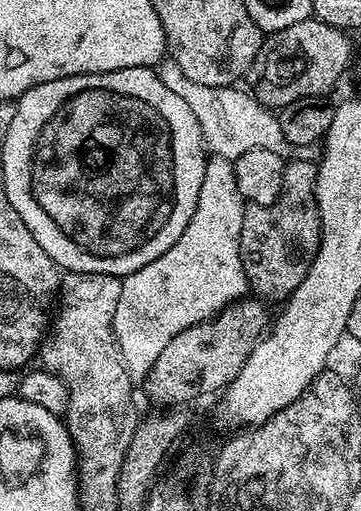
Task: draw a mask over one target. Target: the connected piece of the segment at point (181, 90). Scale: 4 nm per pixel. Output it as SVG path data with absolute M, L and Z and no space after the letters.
M170 58L164 59L157 71L161 82L165 82L165 86L169 86L169 90L178 94L189 110L193 110L193 118L197 118L197 126L201 126L203 143L214 155L224 156L233 162L253 149L269 150L282 157L292 153L291 145L281 133L278 117L260 104L250 91L242 92L239 86L201 86L201 82L193 82L193 78L188 78L181 71L181 66Z

